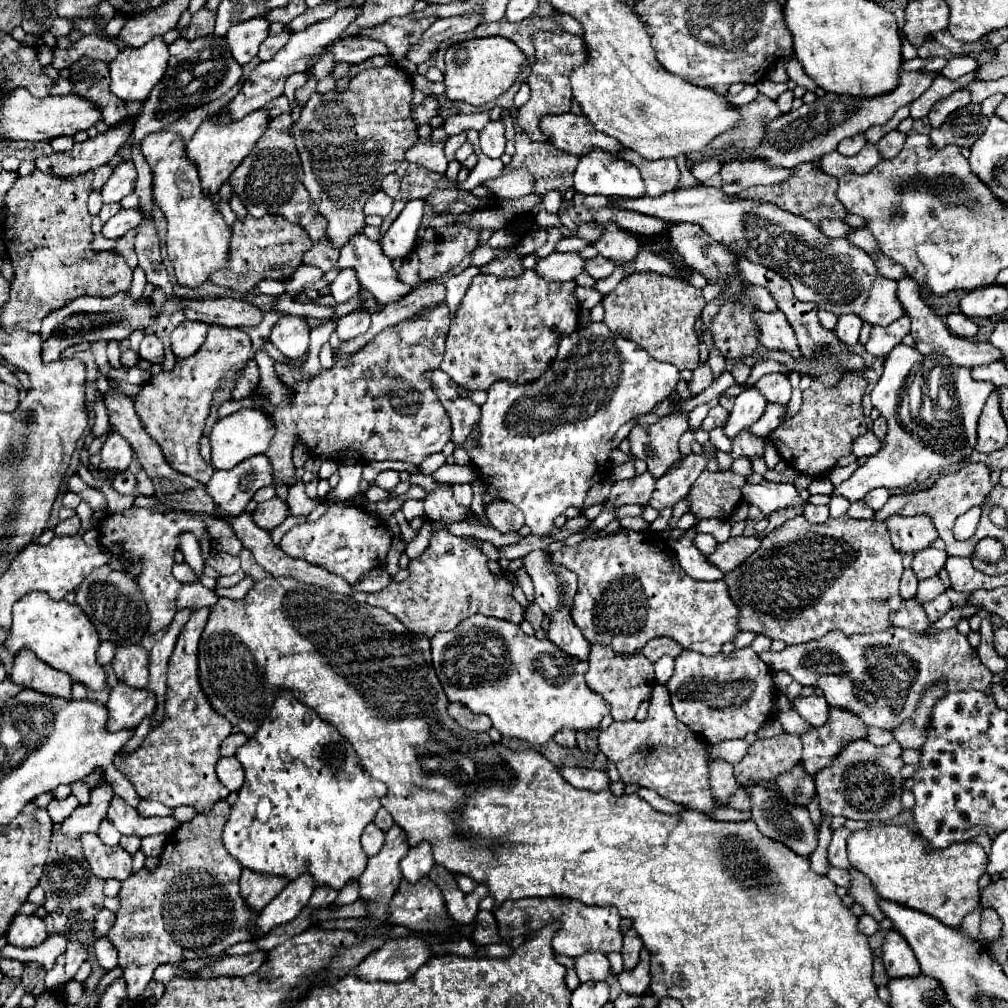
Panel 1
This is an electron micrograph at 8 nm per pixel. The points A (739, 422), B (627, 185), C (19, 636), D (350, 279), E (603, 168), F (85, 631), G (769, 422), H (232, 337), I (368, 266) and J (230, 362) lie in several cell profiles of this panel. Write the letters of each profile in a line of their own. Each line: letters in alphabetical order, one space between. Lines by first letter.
A
B E
C F
D
G
H J
I

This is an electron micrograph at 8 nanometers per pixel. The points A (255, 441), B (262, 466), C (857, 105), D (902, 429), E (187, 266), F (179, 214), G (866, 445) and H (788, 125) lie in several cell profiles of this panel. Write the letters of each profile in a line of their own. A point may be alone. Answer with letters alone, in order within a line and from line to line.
A
B
C H
D
E F
G

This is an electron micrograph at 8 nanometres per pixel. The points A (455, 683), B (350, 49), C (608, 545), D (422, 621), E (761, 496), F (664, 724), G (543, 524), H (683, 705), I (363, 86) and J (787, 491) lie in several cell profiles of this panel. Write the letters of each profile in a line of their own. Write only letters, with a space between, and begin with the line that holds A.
A
B
C
D
E J
F
G
H
I

